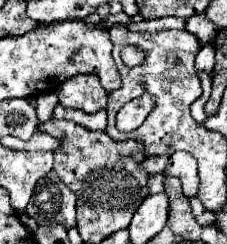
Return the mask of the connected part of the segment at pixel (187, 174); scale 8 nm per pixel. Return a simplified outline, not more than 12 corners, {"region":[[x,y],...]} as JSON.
{"region":[[176,151],[166,175],[178,177],[186,197],[200,187],[198,165],[190,153]]}

